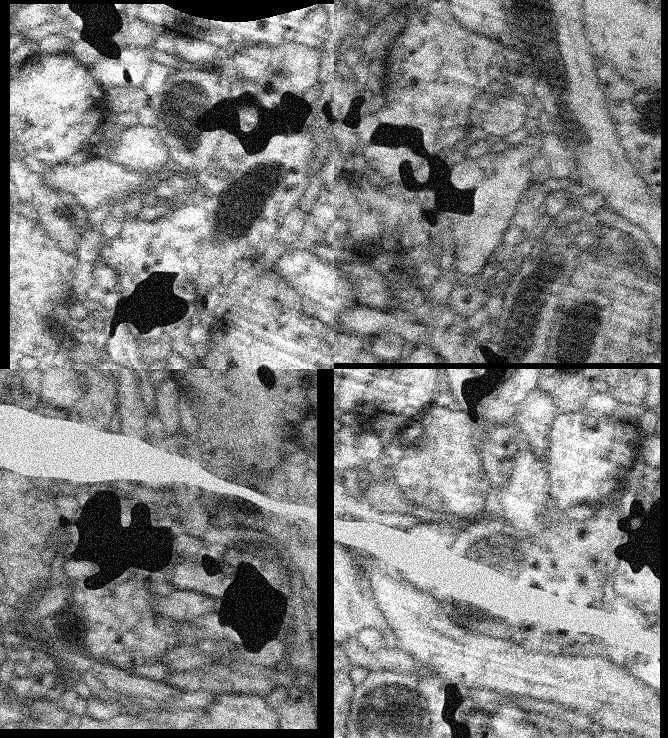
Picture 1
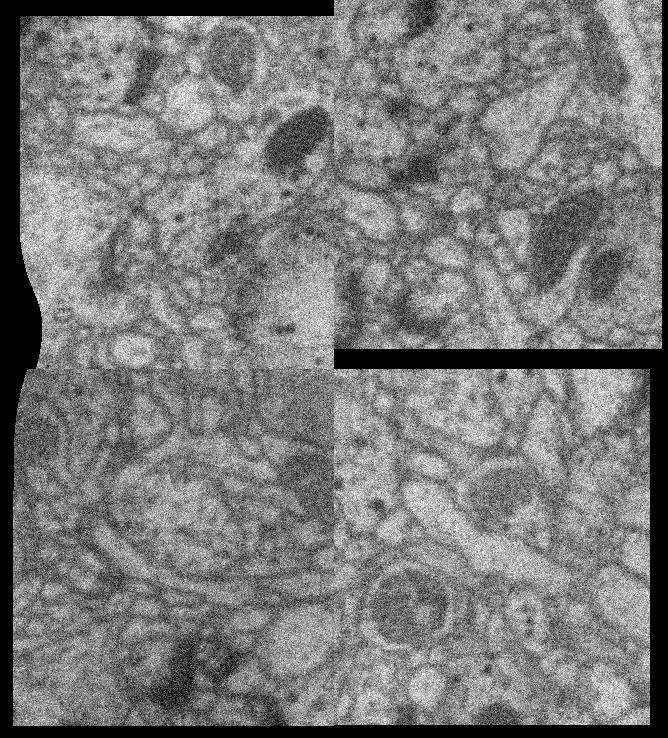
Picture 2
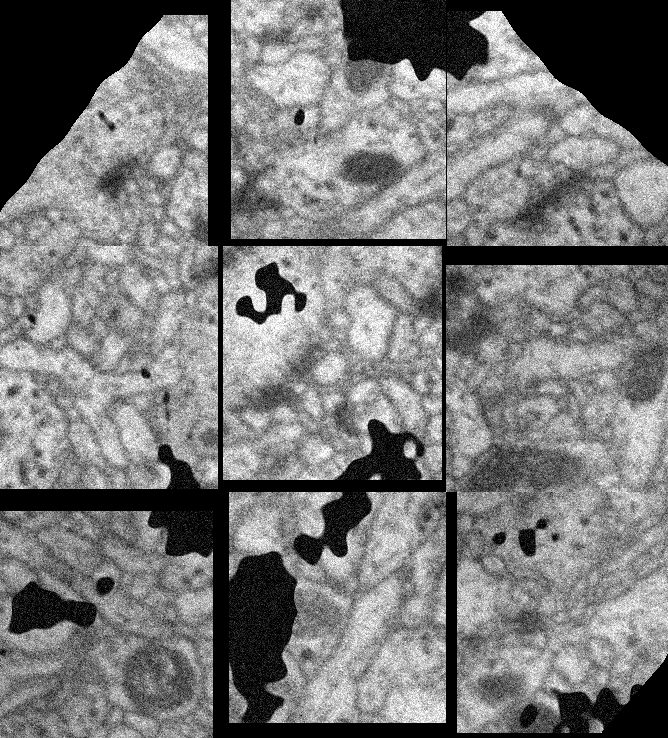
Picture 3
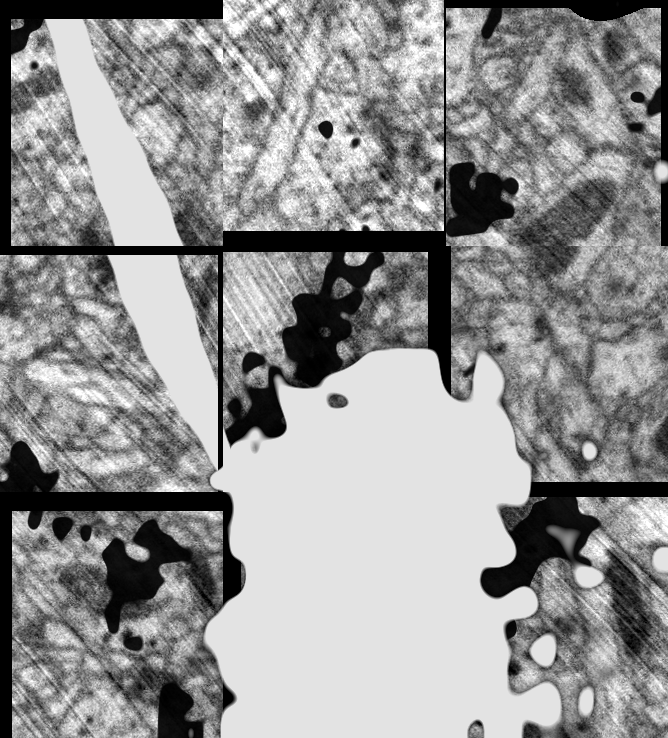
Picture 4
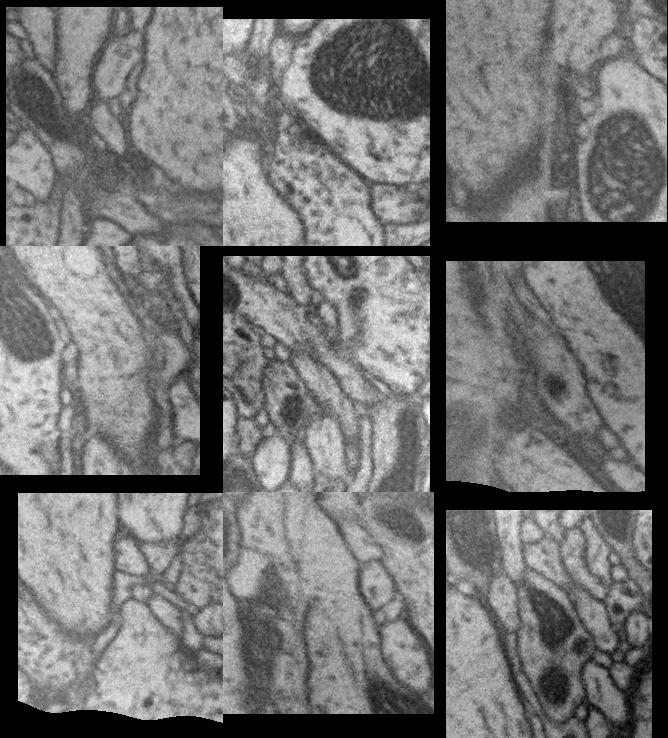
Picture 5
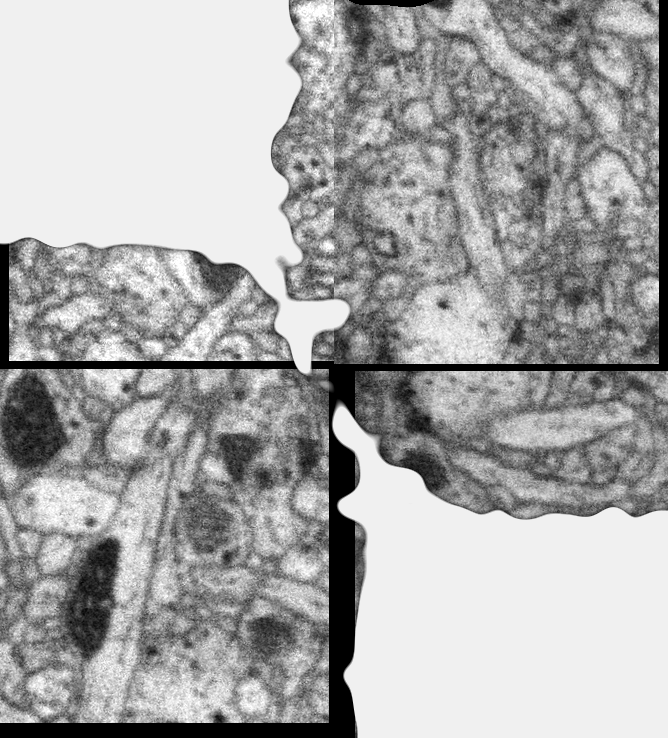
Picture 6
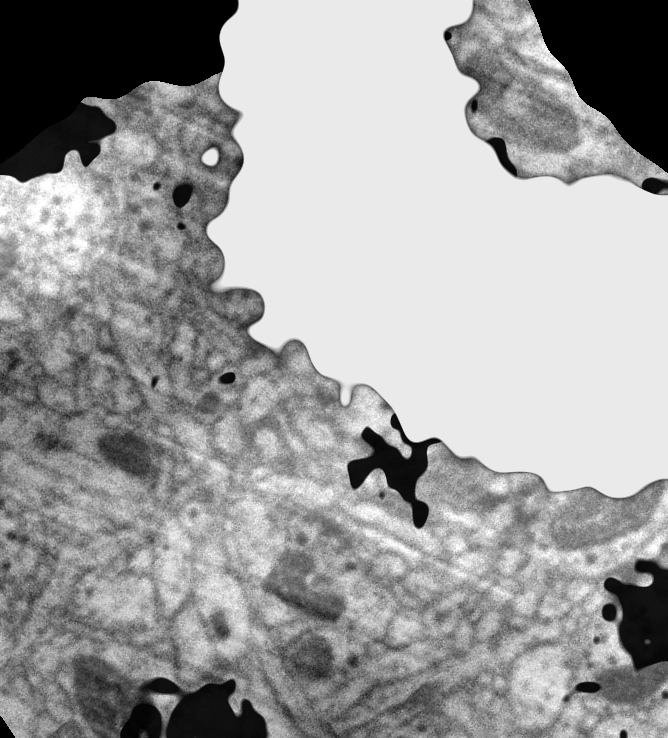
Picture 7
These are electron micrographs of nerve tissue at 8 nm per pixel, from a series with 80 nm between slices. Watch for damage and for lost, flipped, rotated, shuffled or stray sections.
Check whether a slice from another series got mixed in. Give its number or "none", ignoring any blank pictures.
5

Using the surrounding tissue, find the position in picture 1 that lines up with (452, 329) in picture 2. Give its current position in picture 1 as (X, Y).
(422, 412)

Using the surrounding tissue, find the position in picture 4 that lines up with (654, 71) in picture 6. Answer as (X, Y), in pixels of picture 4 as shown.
(115, 23)

